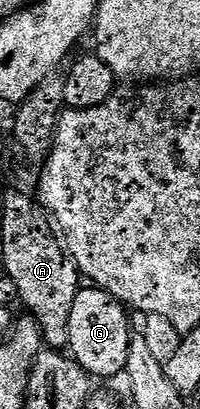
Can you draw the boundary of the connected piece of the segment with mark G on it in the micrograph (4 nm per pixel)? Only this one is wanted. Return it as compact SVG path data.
M82 288L75 296L75 308L71 308L71 336L68 349L71 357L94 379L106 380L125 372L129 355L129 318L126 307L100 288Z

